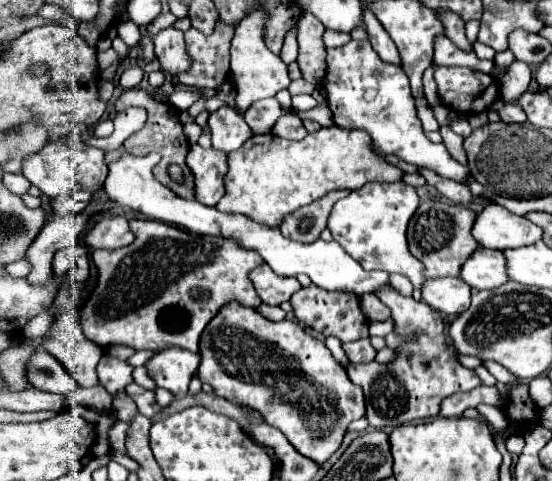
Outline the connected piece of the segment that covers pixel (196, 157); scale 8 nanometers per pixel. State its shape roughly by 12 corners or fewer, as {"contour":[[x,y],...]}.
{"contour":[[192,145],[186,163],[196,201],[214,207],[224,195],[228,153]]}

